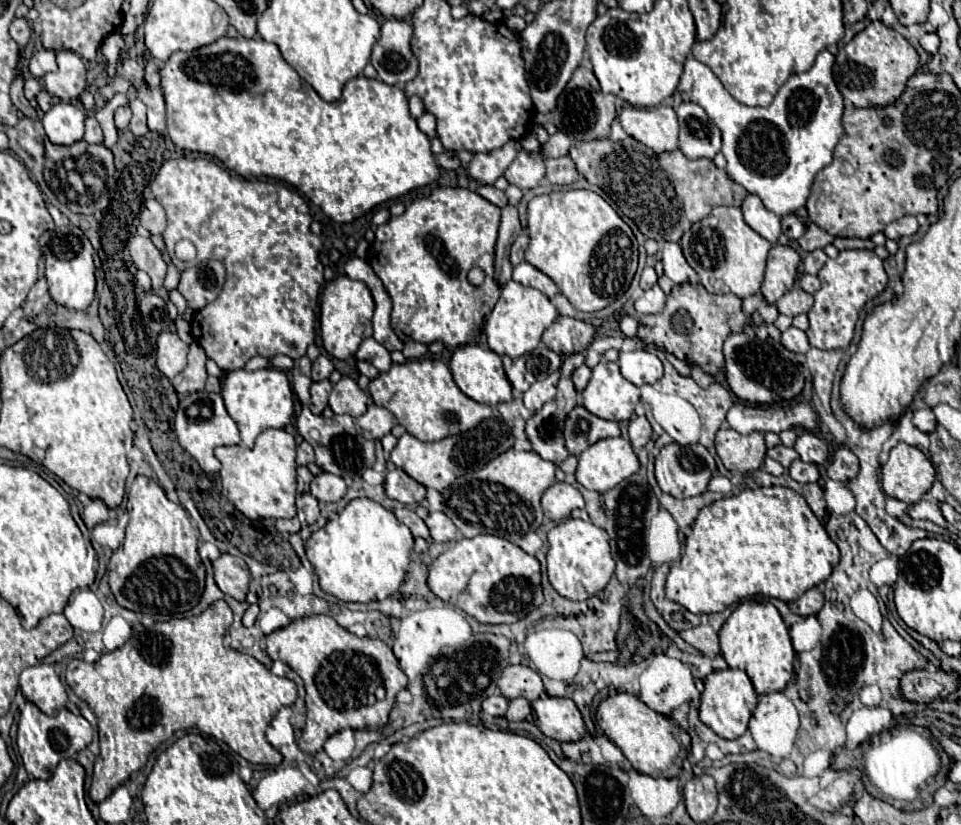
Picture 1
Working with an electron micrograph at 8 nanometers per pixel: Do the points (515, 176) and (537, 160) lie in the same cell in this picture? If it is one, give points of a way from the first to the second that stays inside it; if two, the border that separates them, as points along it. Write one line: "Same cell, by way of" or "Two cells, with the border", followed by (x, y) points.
Same cell, by way of (526, 170)

